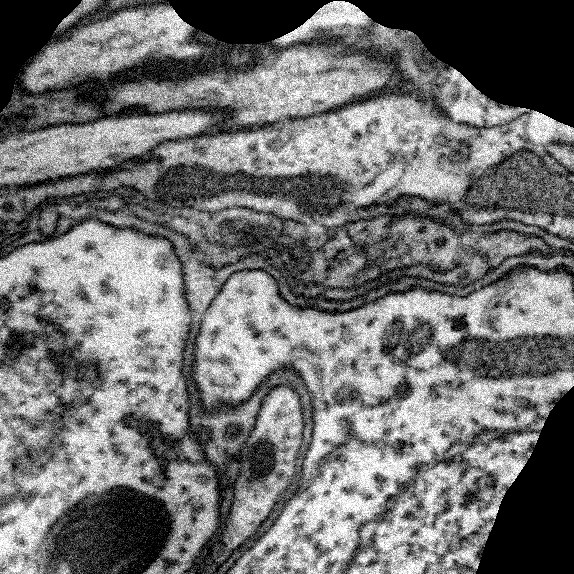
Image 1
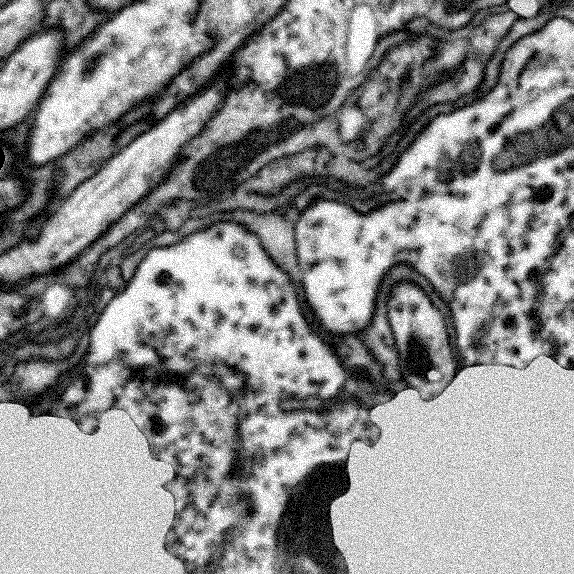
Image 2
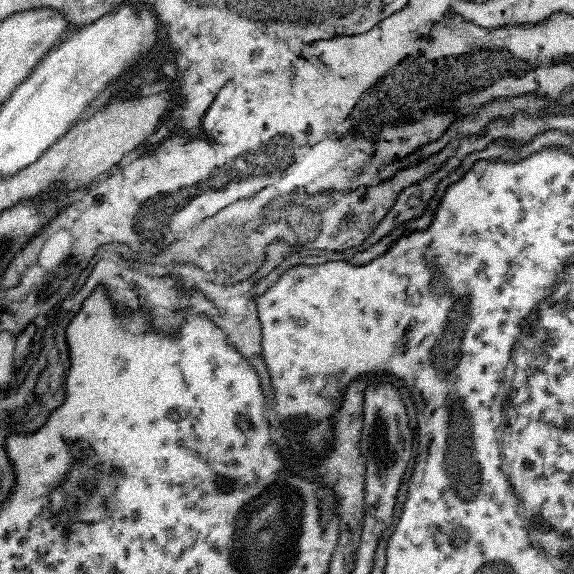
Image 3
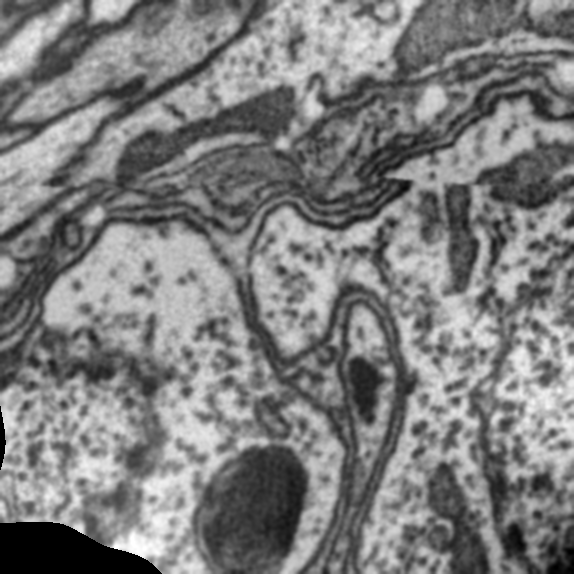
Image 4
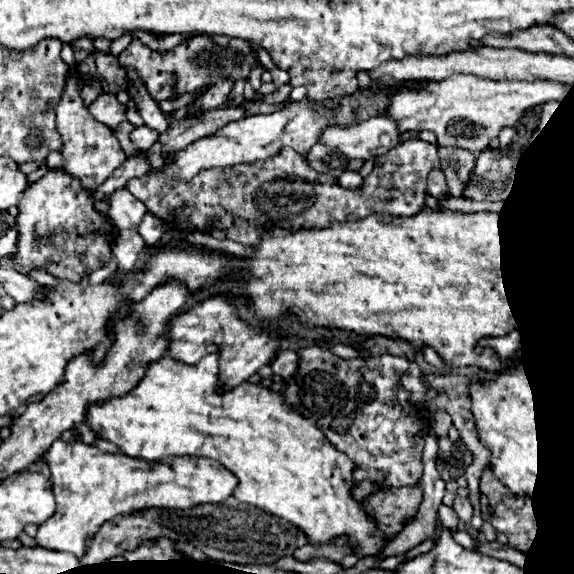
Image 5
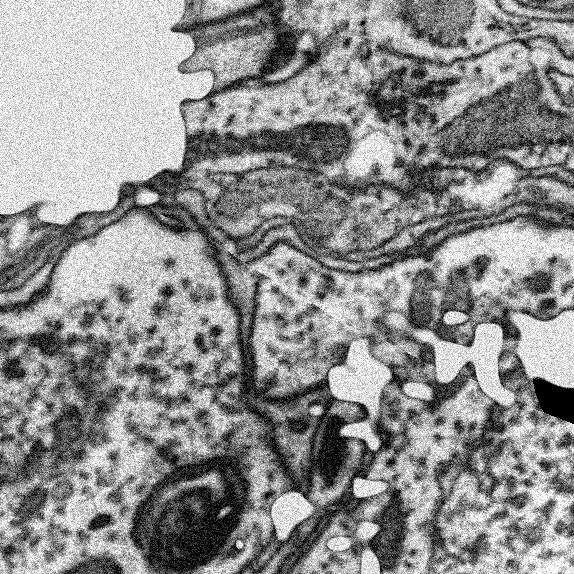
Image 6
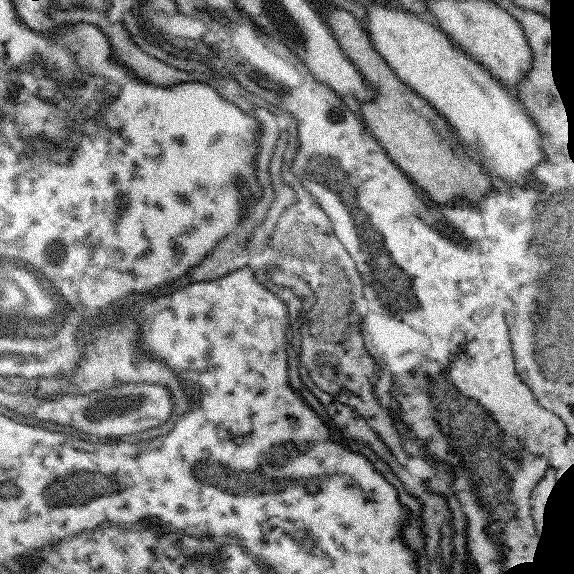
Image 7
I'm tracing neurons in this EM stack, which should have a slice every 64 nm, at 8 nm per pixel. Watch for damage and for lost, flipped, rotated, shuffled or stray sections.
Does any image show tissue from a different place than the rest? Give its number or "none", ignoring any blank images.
5

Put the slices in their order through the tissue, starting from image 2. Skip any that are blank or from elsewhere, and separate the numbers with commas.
2, 1, 4, 6, 7, 3

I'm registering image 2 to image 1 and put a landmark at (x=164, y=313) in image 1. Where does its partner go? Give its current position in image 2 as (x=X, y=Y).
(x=263, y=293)

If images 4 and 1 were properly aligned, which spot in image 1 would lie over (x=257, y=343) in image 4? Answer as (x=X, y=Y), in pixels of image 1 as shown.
(x=178, y=393)

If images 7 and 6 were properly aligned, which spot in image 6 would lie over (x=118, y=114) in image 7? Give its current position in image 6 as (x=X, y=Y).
(x=66, y=340)

